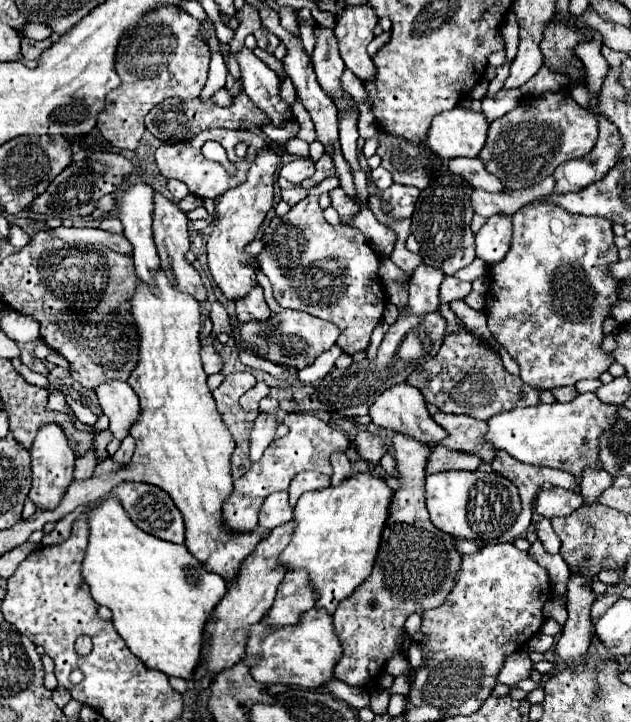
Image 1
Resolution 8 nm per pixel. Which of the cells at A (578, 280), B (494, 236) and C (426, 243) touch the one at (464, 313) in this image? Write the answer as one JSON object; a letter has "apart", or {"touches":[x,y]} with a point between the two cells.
{"A":{"touches":[487,323]},"B":"apart","C":"apart"}

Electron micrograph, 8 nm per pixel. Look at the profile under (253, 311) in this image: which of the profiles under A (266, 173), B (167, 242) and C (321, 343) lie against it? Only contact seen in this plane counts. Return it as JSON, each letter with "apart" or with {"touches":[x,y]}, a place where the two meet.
{"A":{"touches":[248,291]},"B":"apart","C":{"touches":[255,319]}}

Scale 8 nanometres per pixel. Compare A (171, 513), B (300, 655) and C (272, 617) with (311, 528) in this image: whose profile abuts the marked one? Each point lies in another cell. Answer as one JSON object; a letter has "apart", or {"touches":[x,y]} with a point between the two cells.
{"A":"apart","B":{"touches":[324,609]},"C":{"touches":[308,581]}}

